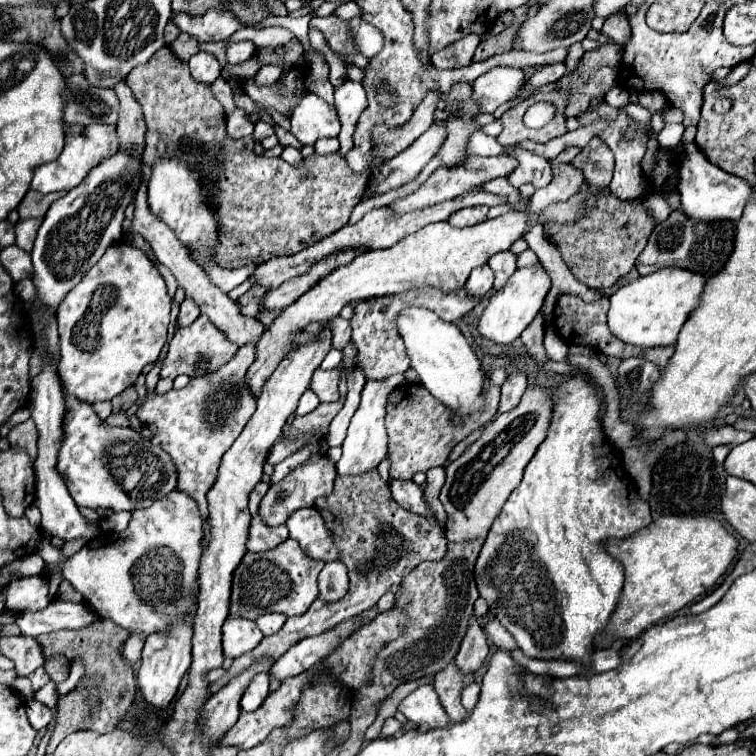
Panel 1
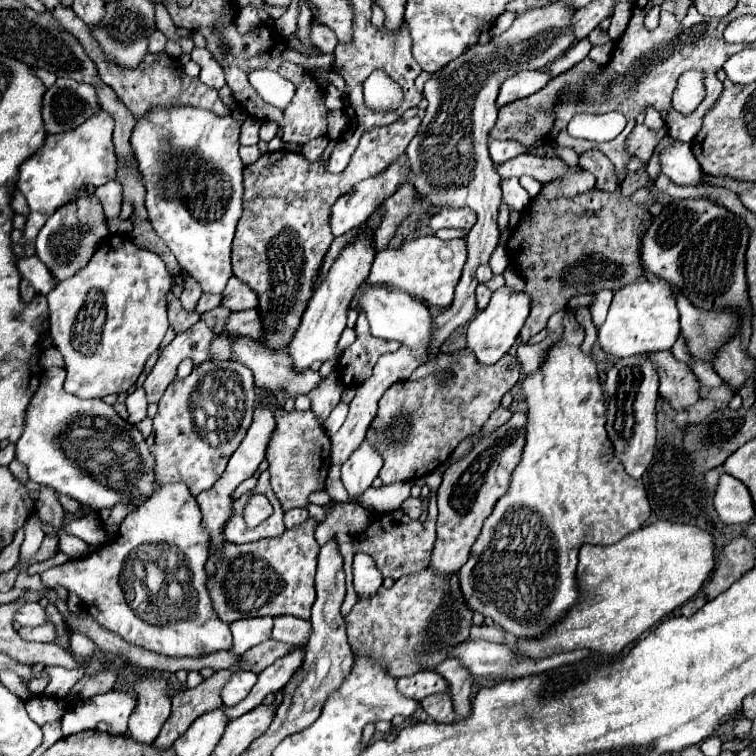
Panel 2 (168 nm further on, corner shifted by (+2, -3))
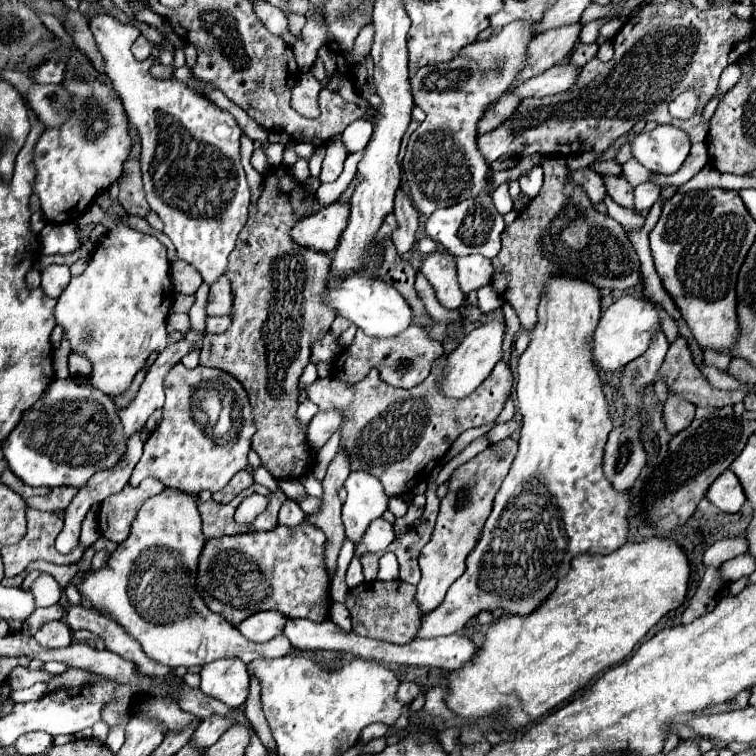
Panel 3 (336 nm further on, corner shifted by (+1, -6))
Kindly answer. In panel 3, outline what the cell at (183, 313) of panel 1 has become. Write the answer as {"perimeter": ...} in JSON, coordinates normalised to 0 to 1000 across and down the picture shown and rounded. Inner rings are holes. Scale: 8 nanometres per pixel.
{"perimeter":[[[233,343],[228,345],[225,351],[225,361],[228,361],[228,374],[230,374],[230,382],[235,388],[243,388],[243,390],[257,390],[259,382],[265,380],[267,374],[267,366],[262,358],[257,358],[257,353],[241,343]]]}

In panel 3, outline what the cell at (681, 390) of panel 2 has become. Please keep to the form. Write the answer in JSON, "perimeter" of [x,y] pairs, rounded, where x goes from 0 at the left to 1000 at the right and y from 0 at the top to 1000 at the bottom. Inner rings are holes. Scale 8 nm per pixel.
{"perimeter":[[[886,520],[886,522],[884,522],[884,530],[881,530],[881,536],[878,536],[878,546],[876,546],[878,560],[881,560],[881,567],[884,567],[889,575],[899,573],[902,567],[907,567],[907,565],[915,560],[918,544],[921,544],[918,536],[907,533],[905,528],[897,528],[897,522],[889,522],[889,520]]]}

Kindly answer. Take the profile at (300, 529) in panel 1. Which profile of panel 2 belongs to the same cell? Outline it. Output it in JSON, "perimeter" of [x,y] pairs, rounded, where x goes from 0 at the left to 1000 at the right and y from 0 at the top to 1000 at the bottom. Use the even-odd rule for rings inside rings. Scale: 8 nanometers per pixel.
{"perimeter":[[[388,672],[377,680],[377,698],[390,698],[390,696],[401,693],[406,685],[409,685],[409,680],[403,672]]]}

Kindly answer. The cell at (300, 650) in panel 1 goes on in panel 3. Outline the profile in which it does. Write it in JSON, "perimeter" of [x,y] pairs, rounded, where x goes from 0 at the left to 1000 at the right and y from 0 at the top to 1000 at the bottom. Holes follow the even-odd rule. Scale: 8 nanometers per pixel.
{"perimeter":[[[280,946],[275,951],[267,951],[267,956],[259,962],[259,967],[251,975],[251,983],[259,991],[272,991],[278,985],[283,985],[291,972],[304,962],[304,951],[291,948],[291,946]]]}

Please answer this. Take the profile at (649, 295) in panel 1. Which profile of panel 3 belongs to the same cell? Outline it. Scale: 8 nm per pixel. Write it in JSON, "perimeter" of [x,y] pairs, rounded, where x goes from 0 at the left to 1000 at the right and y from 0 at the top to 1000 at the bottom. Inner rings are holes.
{"perimeter":[[[825,390],[823,396],[812,398],[794,417],[791,433],[783,440],[783,475],[786,475],[786,480],[799,491],[817,491],[817,488],[828,485],[836,475],[847,472],[857,462],[862,443],[870,433],[873,433],[873,419],[870,419],[870,411],[865,409],[862,401],[857,401],[849,393]]]}

